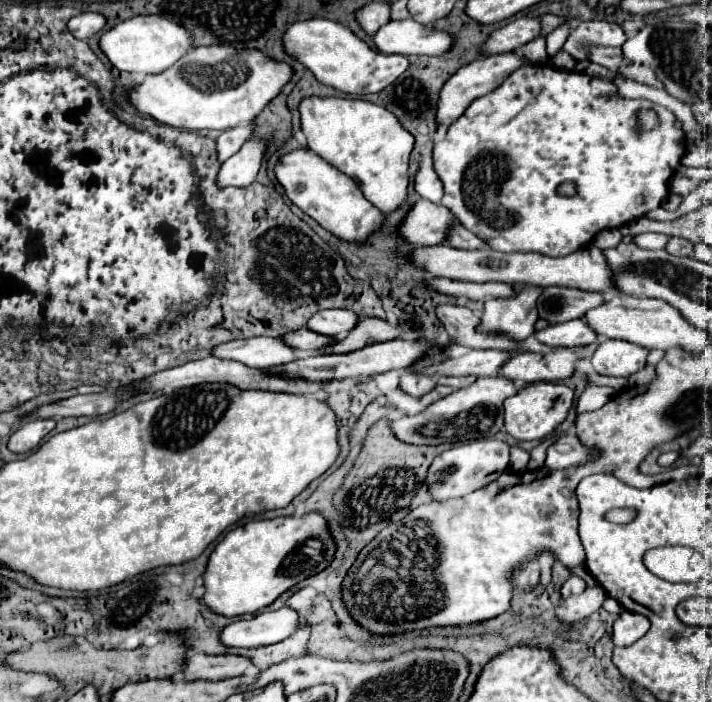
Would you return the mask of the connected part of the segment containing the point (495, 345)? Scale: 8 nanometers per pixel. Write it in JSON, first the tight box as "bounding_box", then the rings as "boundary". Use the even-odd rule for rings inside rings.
{"bounding_box":[436,305,518,351],"boundary":[[[438,305],[436,317],[442,321],[450,339],[470,349],[504,349],[518,351],[518,343],[498,335],[484,335],[476,331],[476,315],[466,305]]]}

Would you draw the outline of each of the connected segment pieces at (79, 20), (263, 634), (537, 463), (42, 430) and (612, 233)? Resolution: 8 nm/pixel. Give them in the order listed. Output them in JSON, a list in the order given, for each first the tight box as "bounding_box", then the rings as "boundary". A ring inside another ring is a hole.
[{"bounding_box":[68,13,106,39],"boundary":[[[80,13],[68,21],[68,31],[76,39],[88,39],[106,25],[106,17],[100,13]]]},{"bounding_box":[220,607,298,647],"boundary":[[[282,607],[272,613],[260,613],[248,621],[236,621],[224,627],[220,643],[226,647],[260,647],[286,639],[298,629],[298,613]]]},{"bounding_box":[526,437,556,471],"boundary":[[[552,437],[552,439],[546,439],[546,441],[542,441],[538,447],[534,447],[532,451],[530,451],[530,461],[528,461],[528,465],[526,465],[526,469],[528,471],[534,471],[534,469],[540,469],[540,467],[544,467],[544,457],[546,457],[546,449],[552,445],[556,441],[556,437]]]},{"bounding_box":[8,419,56,455],"boundary":[[[36,419],[32,423],[24,423],[18,431],[10,435],[8,449],[18,455],[34,451],[40,445],[40,441],[54,429],[54,425],[56,425],[54,419]]]},{"bounding_box":[594,229,622,249],"boundary":[[[608,229],[608,231],[600,231],[600,235],[596,235],[594,245],[598,249],[608,249],[608,247],[616,247],[622,241],[622,233],[618,229]]]}]

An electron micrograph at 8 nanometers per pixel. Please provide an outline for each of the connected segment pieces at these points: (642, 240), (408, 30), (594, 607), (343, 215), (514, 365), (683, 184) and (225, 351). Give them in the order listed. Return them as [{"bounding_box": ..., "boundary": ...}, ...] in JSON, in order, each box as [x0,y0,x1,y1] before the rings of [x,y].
[{"bounding_box":[634,233,670,249],"boundary":[[[644,233],[644,235],[636,235],[634,237],[634,243],[640,247],[640,249],[664,249],[664,243],[668,241],[670,237],[666,235],[656,235],[656,233]]]},{"bounding_box":[372,19,452,55],"boundary":[[[412,19],[382,25],[372,39],[378,51],[398,55],[440,55],[440,51],[448,51],[452,45],[448,33],[434,31]]]},{"bounding_box":[554,585,606,625],"boundary":[[[600,585],[588,587],[580,595],[572,595],[568,599],[560,599],[560,603],[554,609],[554,615],[556,615],[556,619],[560,619],[564,623],[574,625],[580,619],[584,619],[584,617],[592,615],[594,611],[598,611],[602,607],[604,599],[606,599],[606,593],[604,593],[604,589]]]},{"bounding_box":[274,149,382,241],"boundary":[[[296,149],[282,155],[274,163],[274,175],[278,183],[284,187],[286,197],[300,207],[306,215],[318,221],[326,231],[334,233],[344,241],[364,241],[370,233],[382,227],[382,213],[372,207],[356,187],[356,183],[330,165],[326,159],[316,155],[312,149]]]},{"bounding_box":[502,347,584,383],"boundary":[[[558,347],[550,349],[546,353],[516,353],[508,363],[502,367],[502,375],[506,379],[522,379],[526,383],[536,383],[536,381],[560,381],[566,377],[572,377],[576,371],[576,361],[582,359],[580,351],[584,347]]]},{"bounding_box":[670,173,692,197],"boundary":[[[674,173],[674,177],[670,179],[670,191],[684,197],[684,195],[688,195],[690,189],[692,189],[692,181],[686,179],[682,173]]]},{"bounding_box":[212,337,296,369],"boundary":[[[272,337],[234,339],[228,343],[220,343],[212,349],[212,355],[220,359],[232,359],[246,367],[256,367],[256,369],[268,369],[296,359],[292,349],[284,347],[280,339],[272,339]]]}]

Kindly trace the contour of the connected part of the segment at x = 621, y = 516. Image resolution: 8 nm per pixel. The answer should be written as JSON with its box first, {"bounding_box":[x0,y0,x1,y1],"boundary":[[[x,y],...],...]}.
{"bounding_box":[606,509,636,523],"boundary":[[[612,509],[606,513],[606,519],[610,523],[630,523],[636,517],[634,509]]]}

